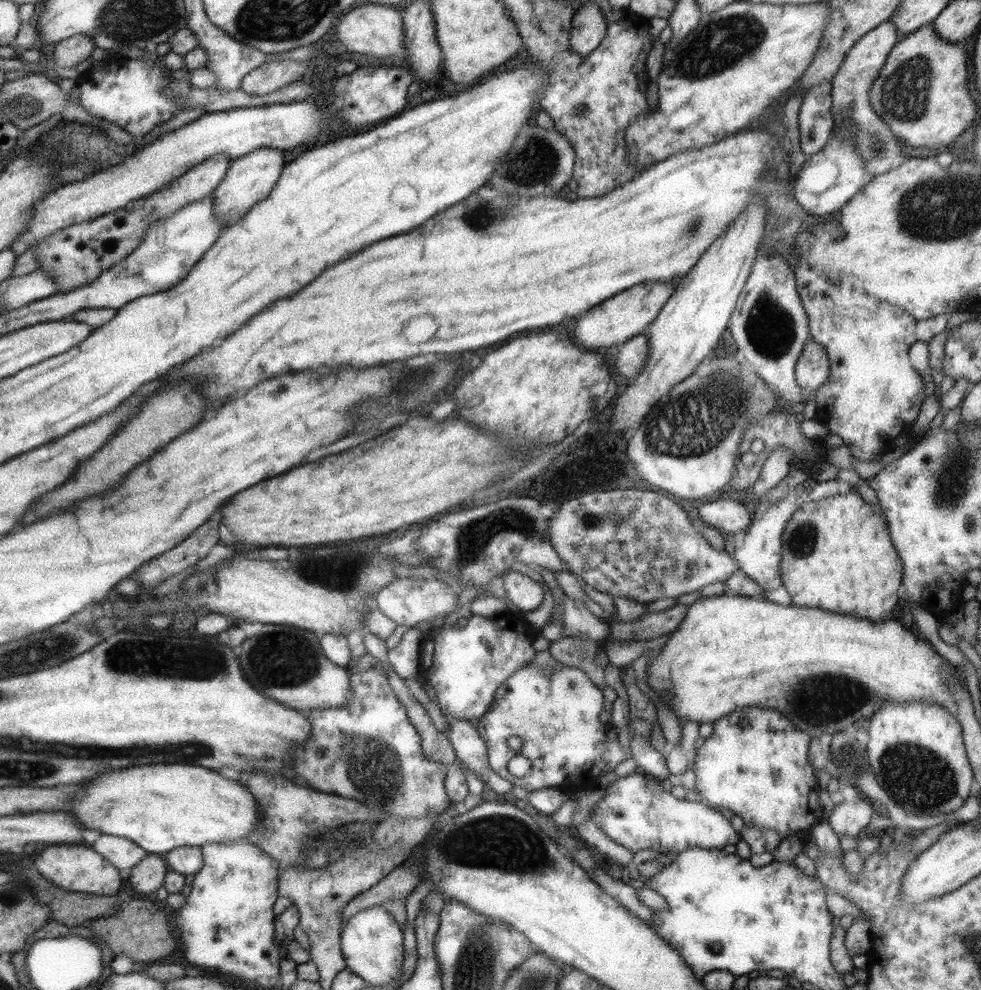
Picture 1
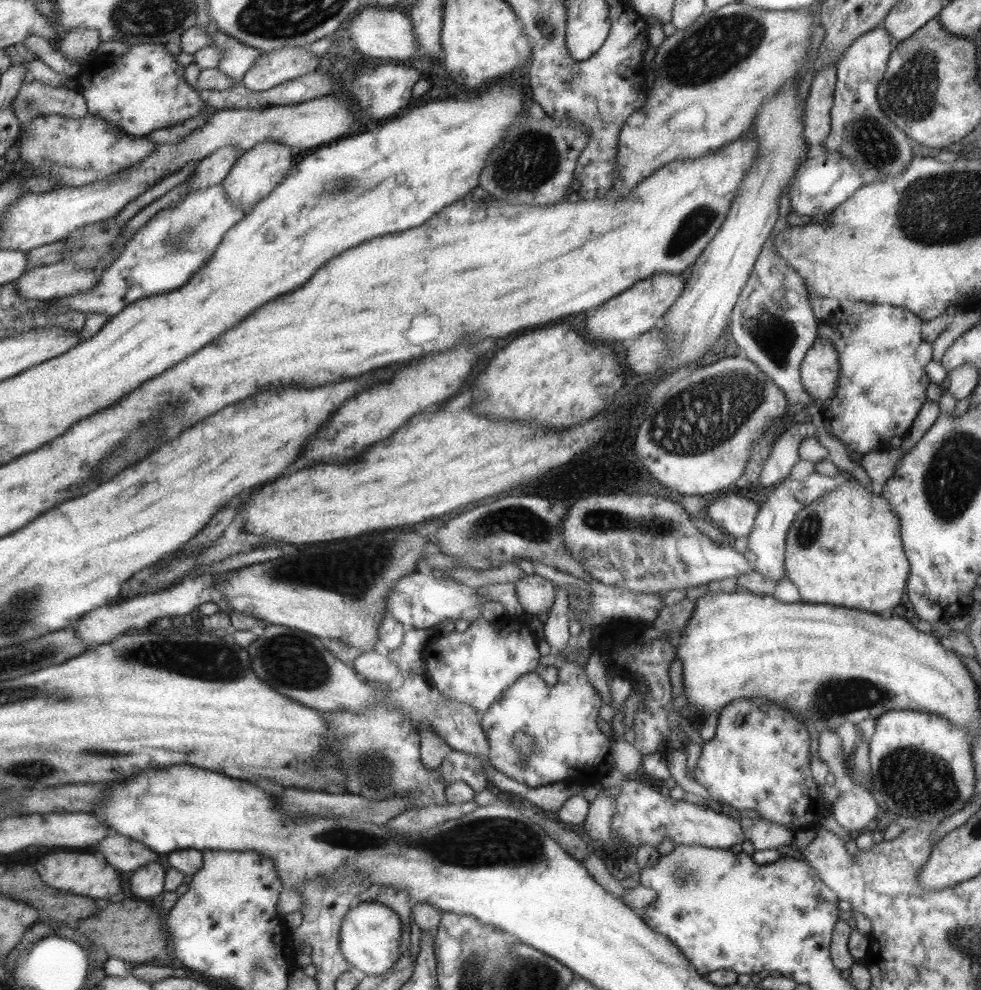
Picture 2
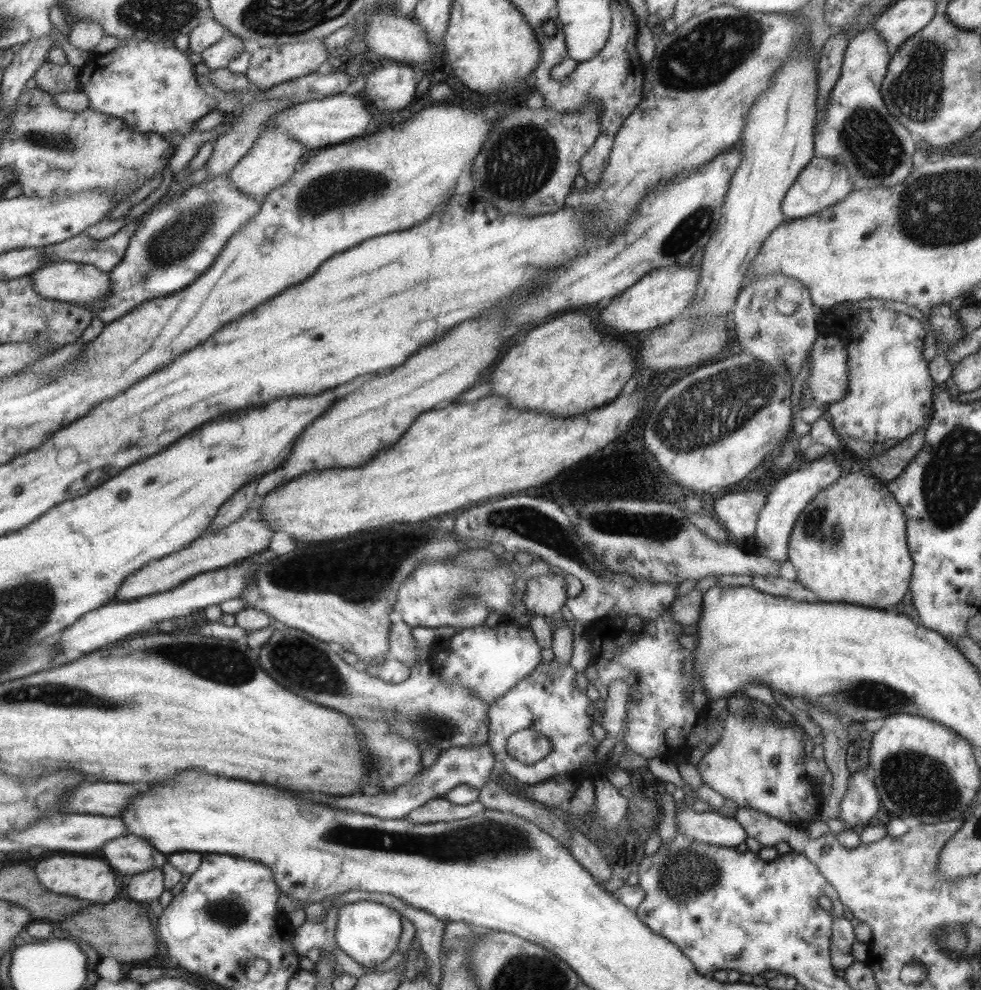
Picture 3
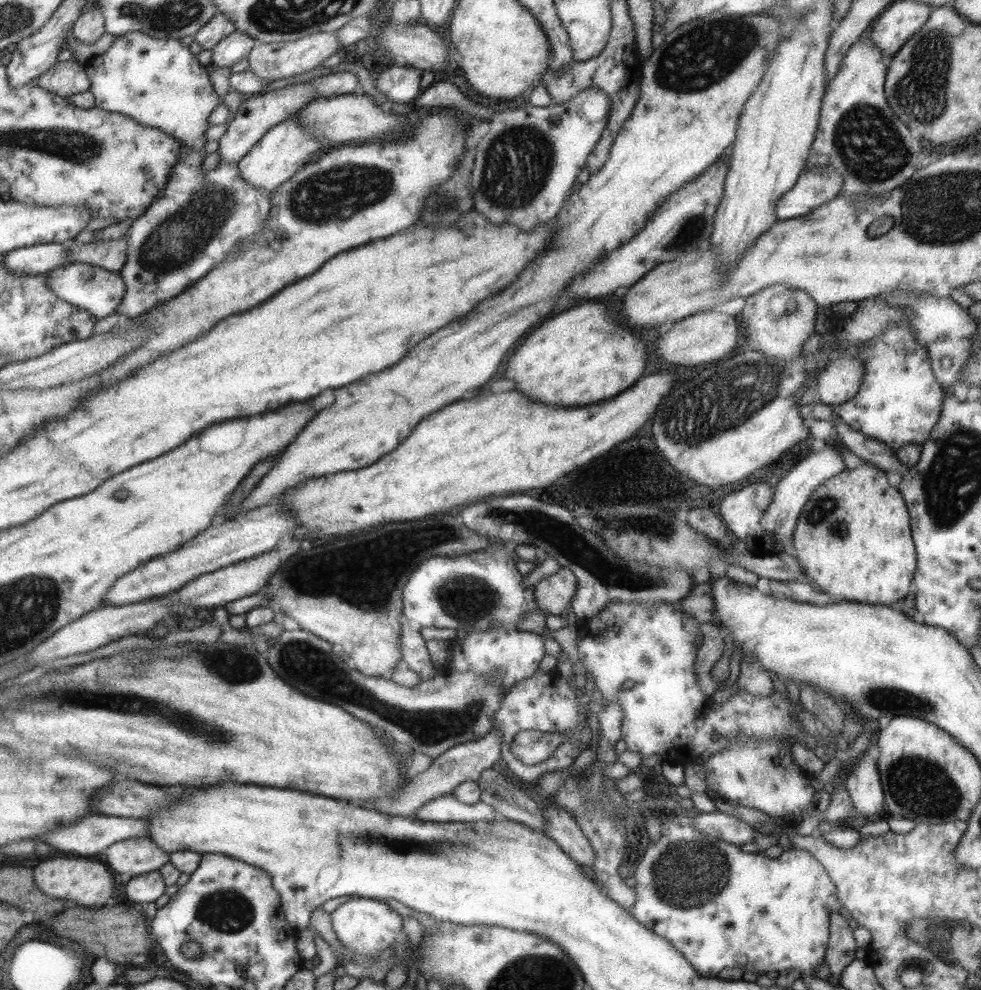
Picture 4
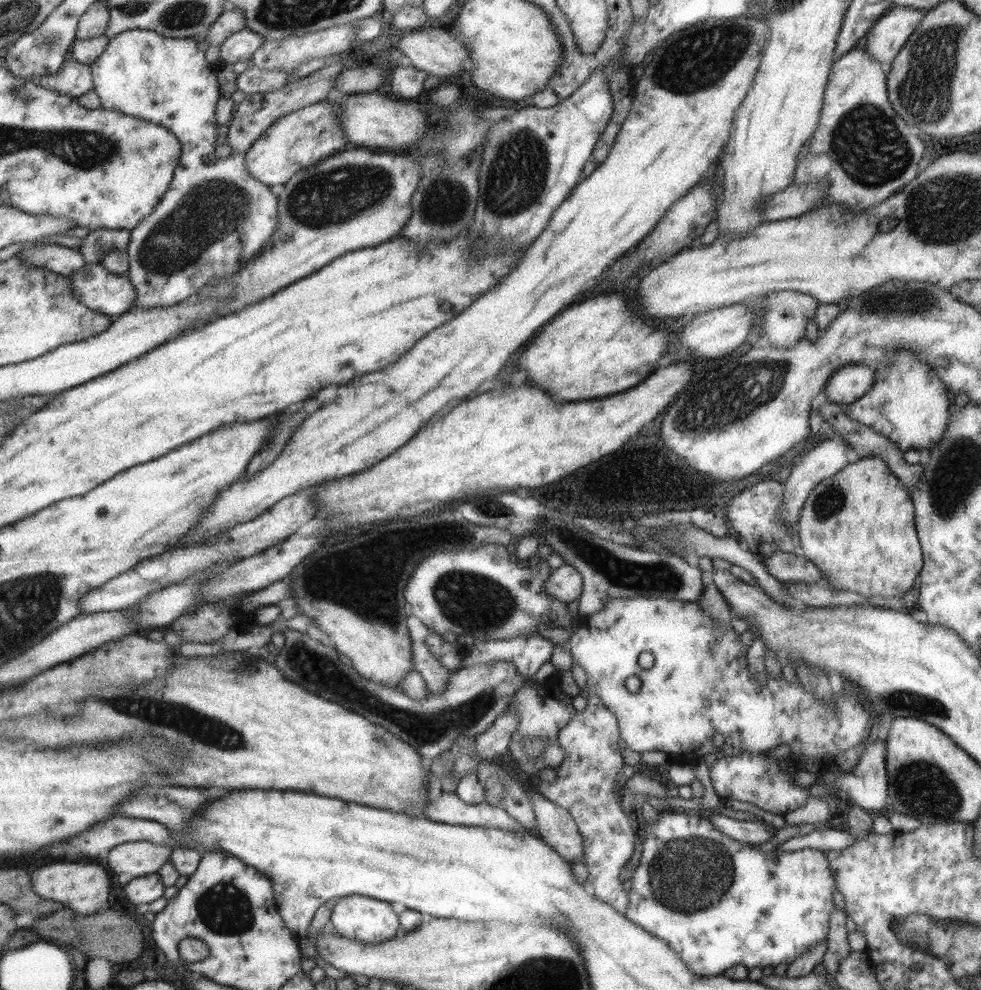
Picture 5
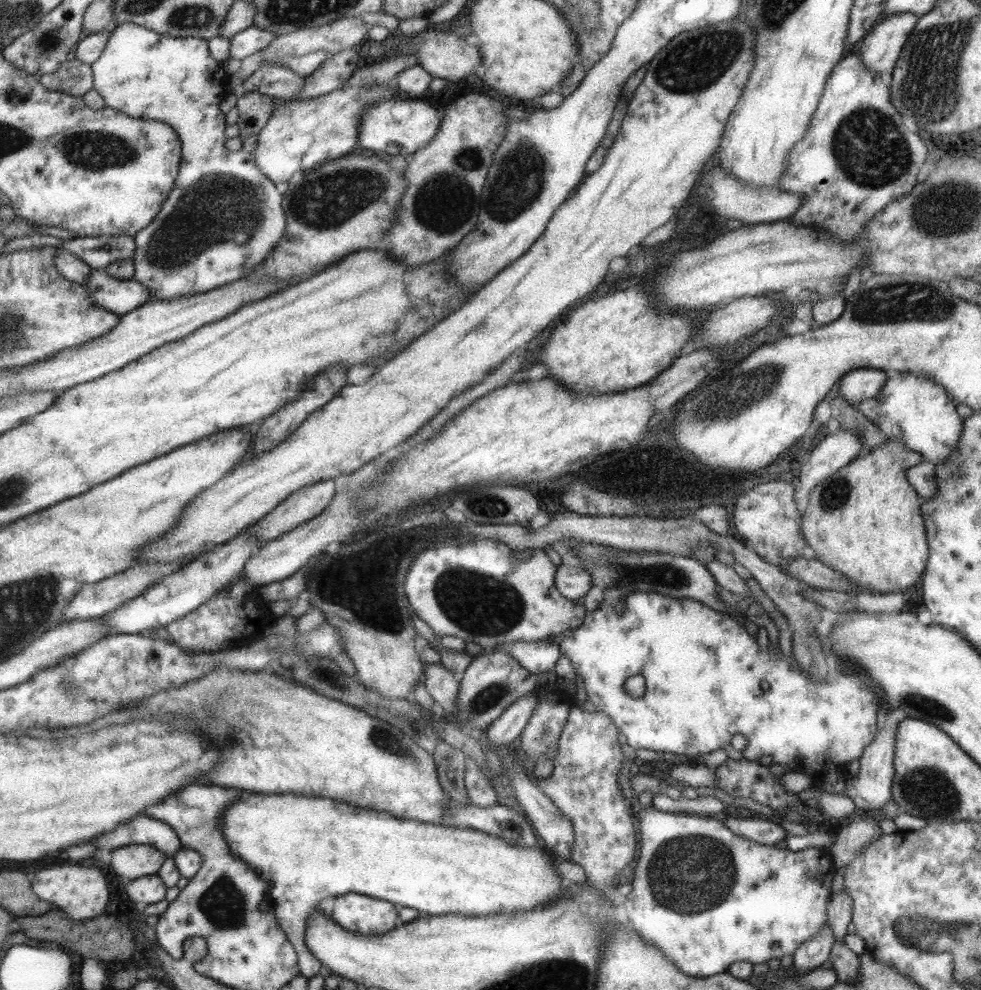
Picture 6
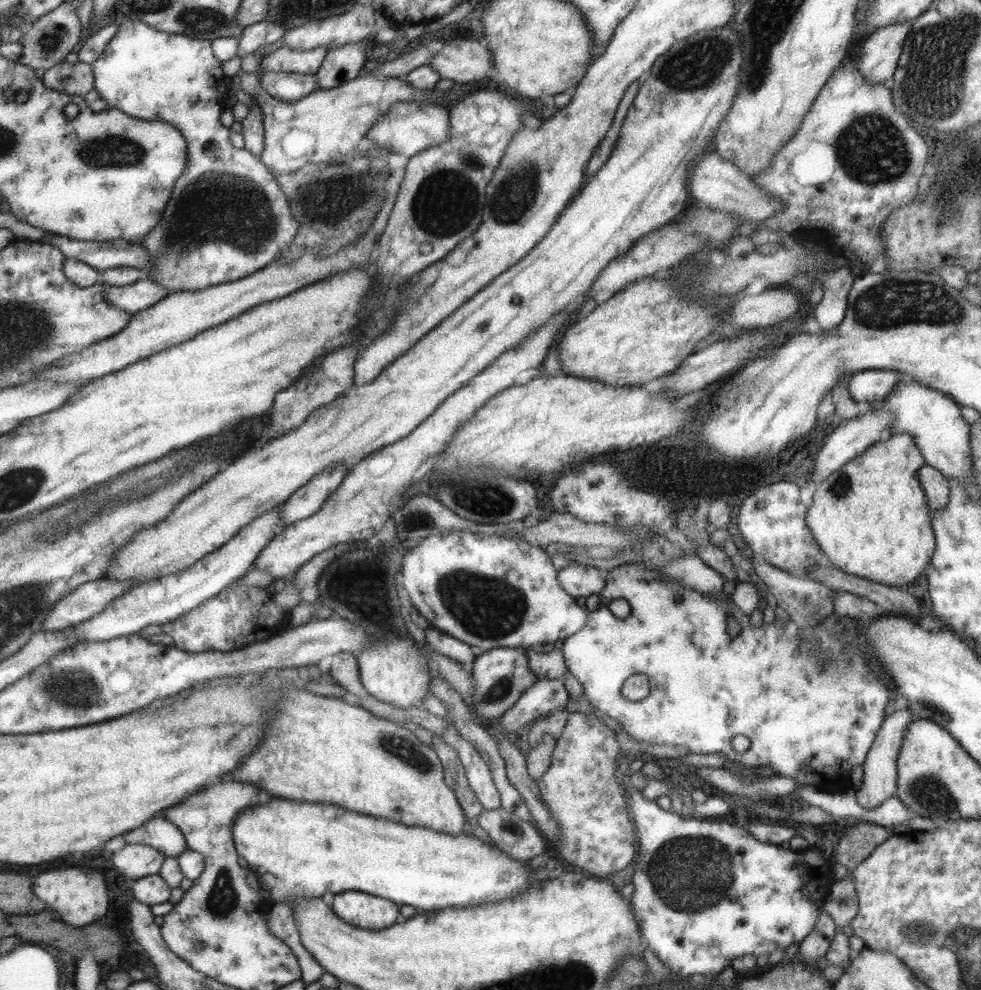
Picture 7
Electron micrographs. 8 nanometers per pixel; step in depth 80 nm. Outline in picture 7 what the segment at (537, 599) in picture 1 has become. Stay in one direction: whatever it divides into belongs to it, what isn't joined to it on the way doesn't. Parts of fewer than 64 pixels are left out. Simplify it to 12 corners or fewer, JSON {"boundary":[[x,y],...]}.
{"boundary":[[578,563],[556,571],[573,599],[599,594],[604,580],[595,567]]}

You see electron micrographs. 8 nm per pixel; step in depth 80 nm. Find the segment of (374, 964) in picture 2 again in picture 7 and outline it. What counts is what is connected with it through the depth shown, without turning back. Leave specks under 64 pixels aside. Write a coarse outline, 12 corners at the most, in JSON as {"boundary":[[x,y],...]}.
{"boundary":[[364,892],[333,897],[331,910],[363,930],[398,922],[397,904]]}

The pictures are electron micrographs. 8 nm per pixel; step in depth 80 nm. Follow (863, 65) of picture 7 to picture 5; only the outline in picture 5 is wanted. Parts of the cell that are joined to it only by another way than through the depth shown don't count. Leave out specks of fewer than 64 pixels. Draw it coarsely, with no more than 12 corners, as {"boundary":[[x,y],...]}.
{"boundary":[[891,6],[868,28],[865,50],[889,64],[924,14]]}

